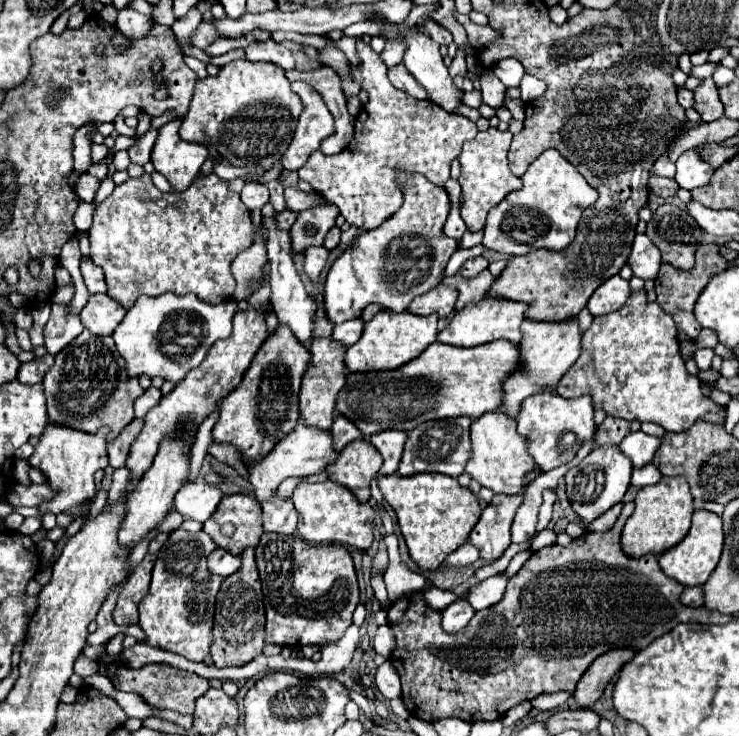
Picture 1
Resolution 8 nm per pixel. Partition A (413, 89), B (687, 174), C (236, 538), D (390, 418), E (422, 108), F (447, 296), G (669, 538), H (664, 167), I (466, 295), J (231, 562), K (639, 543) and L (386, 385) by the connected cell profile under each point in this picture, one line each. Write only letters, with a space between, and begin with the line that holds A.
A
B
C
D L
E
F
G K
H
I
J

